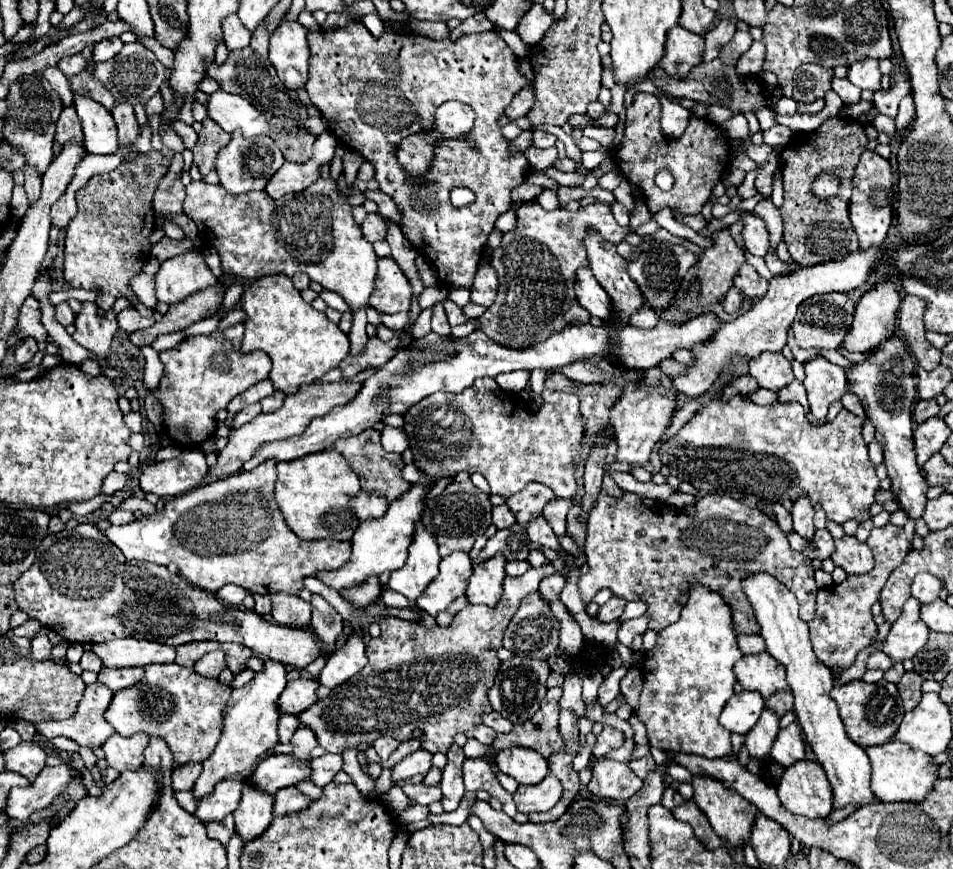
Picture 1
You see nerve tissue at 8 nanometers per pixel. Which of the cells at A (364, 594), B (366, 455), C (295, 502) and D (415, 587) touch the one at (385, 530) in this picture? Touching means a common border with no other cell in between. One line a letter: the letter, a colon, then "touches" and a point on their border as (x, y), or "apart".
A: touches (359, 586)
B: touches (401, 495)
C: touches (355, 531)
D: touches (408, 547)

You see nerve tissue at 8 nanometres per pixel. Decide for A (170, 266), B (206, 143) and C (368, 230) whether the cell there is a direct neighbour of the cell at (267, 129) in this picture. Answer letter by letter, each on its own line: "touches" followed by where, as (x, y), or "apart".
A: apart
B: touches (219, 125)
C: apart

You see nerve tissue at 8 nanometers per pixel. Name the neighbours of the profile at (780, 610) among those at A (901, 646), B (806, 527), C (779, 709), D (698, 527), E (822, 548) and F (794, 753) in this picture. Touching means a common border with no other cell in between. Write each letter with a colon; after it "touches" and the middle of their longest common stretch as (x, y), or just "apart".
A: apart
B: apart
C: touches (793, 697)
D: touches (779, 581)
E: apart
F: touches (801, 731)

